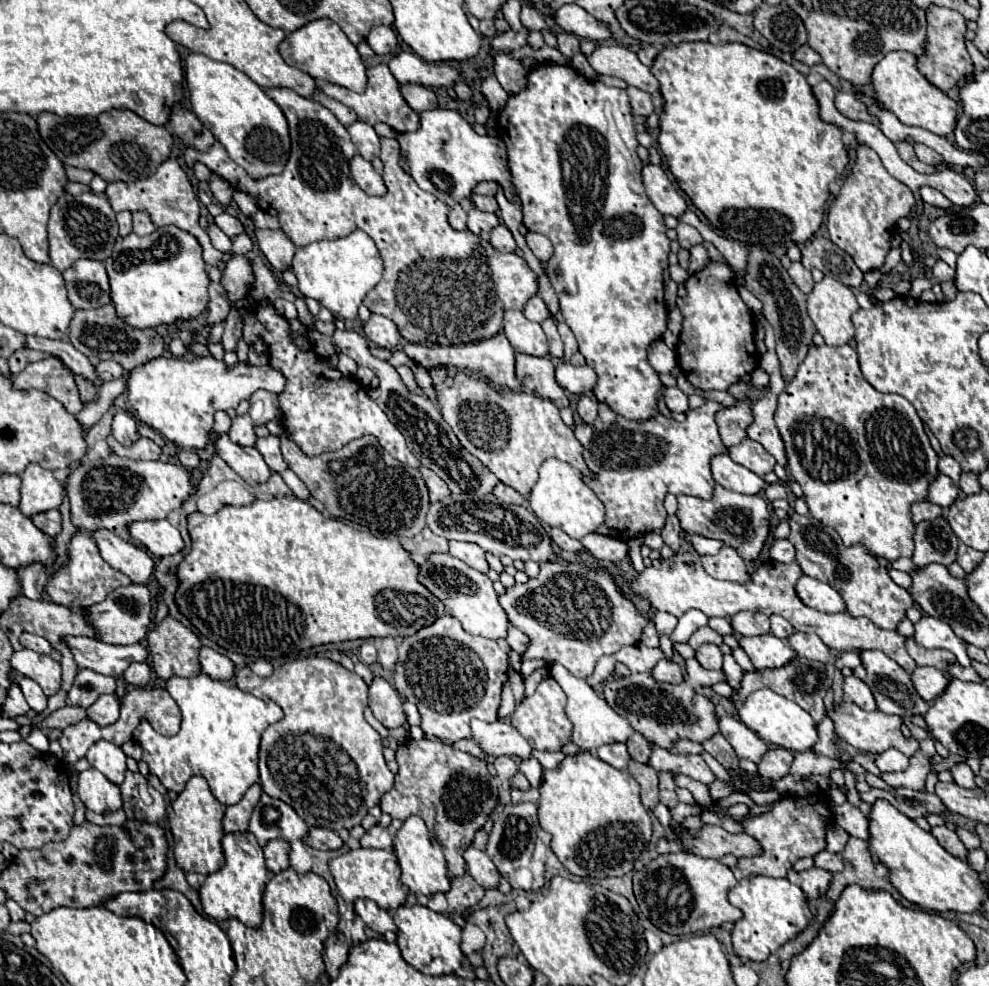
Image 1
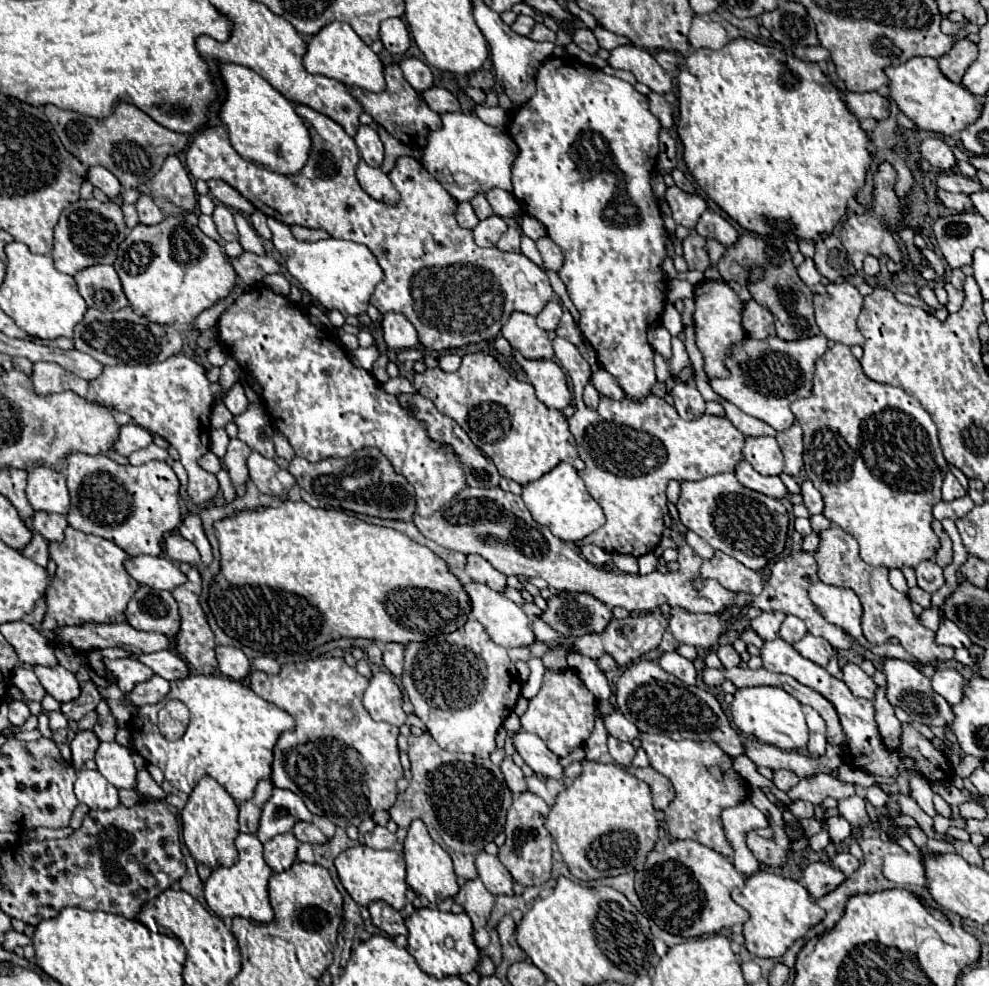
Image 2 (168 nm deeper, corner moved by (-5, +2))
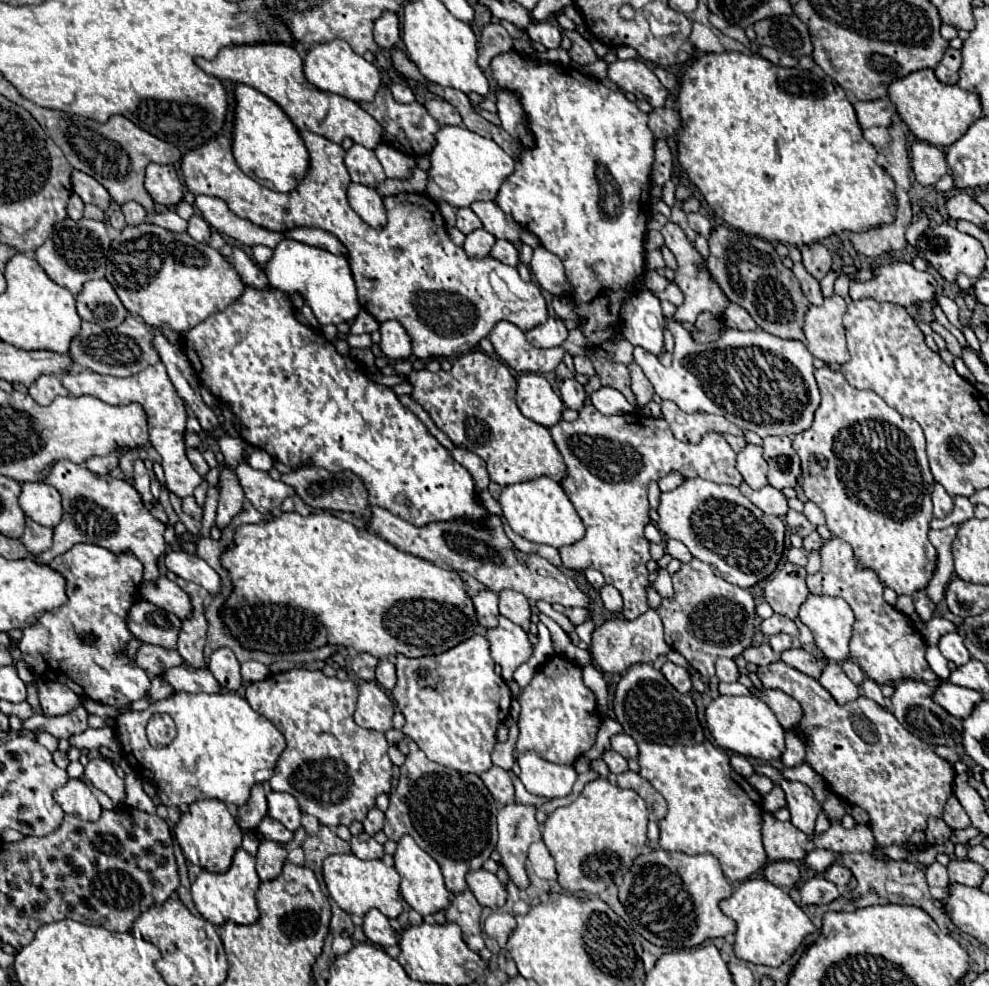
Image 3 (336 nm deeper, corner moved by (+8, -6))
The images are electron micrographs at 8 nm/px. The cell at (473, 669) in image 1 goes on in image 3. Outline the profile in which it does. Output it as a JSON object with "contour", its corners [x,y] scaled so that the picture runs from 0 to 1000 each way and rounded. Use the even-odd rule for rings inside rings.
{"contour":[[[480,643],[478,647],[462,653],[460,657],[442,663],[442,665],[428,665],[428,667],[412,667],[401,663],[401,696],[397,698],[397,708],[401,718],[410,726],[407,742],[414,746],[434,771],[458,779],[464,783],[478,783],[486,785],[498,777],[496,763],[503,755],[503,736],[515,726],[517,716],[517,702],[511,690],[501,682],[501,671],[494,665],[494,649]]]}

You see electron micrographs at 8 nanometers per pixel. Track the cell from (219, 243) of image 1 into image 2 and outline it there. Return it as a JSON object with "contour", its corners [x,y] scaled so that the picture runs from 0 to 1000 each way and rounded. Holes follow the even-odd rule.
{"contour":[[[202,217],[200,231],[202,231],[202,233],[208,237],[208,239],[212,239],[214,243],[218,243],[218,245],[224,245],[224,241],[220,239],[220,233],[216,231],[216,223],[214,223],[212,219],[208,219],[208,217]]]}

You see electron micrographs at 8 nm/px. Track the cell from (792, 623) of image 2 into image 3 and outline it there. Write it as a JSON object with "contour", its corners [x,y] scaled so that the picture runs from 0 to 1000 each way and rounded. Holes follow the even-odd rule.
{"contour":[[[784,643],[784,645],[780,645],[780,657],[786,663],[790,663],[790,661],[794,661],[798,657],[808,657],[808,655],[810,655],[810,651],[804,645],[798,645],[798,643]]]}

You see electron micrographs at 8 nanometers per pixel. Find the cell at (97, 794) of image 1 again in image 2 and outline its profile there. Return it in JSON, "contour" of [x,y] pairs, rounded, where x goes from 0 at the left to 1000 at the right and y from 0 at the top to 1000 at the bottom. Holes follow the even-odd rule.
{"contour":[[[81,781],[75,793],[75,805],[93,822],[113,822],[121,815],[119,801],[99,781]]]}

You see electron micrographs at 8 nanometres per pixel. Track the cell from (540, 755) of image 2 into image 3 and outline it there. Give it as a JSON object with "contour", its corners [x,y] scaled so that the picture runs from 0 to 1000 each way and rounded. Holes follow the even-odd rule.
{"contour":[[[533,763],[525,767],[527,777],[527,793],[529,797],[543,807],[553,811],[569,809],[577,805],[577,799],[583,791],[583,781],[571,775],[559,775],[545,769],[541,763]]]}

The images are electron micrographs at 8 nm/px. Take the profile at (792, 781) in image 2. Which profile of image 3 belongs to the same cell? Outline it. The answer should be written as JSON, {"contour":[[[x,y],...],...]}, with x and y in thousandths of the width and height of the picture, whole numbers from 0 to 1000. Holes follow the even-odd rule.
{"contour":[[[784,797],[778,805],[774,805],[774,807],[771,807],[771,819],[774,819],[776,824],[784,824],[784,822],[794,819],[794,817],[796,817],[794,803],[792,803],[788,797]]]}

